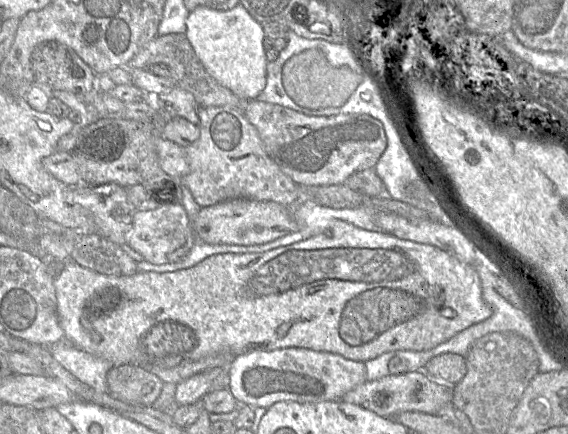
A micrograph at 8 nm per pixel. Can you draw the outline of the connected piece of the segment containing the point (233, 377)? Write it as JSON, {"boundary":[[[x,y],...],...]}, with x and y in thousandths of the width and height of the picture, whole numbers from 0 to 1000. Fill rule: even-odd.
{"boundary":[[[539,802],[451,806],[415,820],[400,846],[401,896],[423,935],[472,942],[488,926],[562,929],[595,924],[646,878],[641,834]]]}

